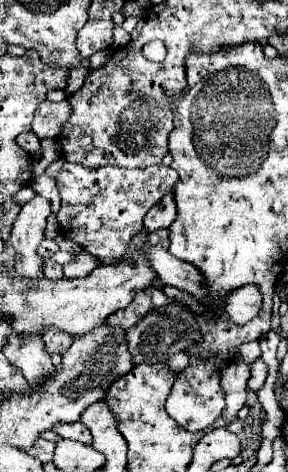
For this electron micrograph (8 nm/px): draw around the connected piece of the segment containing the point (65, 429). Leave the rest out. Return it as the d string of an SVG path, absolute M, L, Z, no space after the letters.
M58 422L52 430L54 430L58 436L62 436L62 438L78 440L78 442L82 442L82 444L90 444L90 442L92 442L92 436L90 436L88 428L86 428L82 422Z

